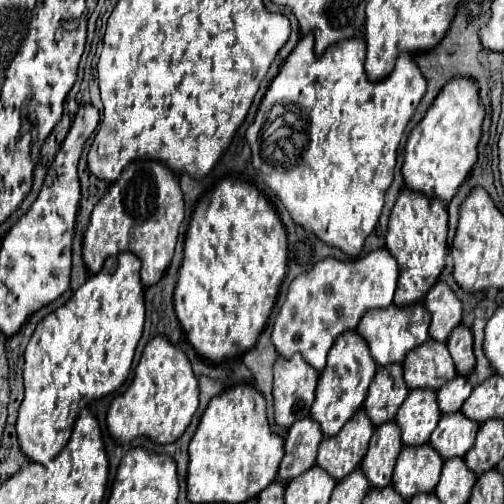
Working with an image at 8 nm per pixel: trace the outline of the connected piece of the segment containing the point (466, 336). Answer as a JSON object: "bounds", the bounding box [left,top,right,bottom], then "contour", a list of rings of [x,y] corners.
{"bounds":[447,325,475,375],"contour":[[[457,325],[447,339],[449,353],[457,365],[457,373],[469,375],[475,369],[475,353],[473,353],[473,333],[465,325]]]}

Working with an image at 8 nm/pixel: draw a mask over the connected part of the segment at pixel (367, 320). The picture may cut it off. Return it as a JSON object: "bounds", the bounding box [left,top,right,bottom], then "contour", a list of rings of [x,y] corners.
{"bounds":[359,303,431,365],"contour":[[[413,303],[413,305],[389,305],[387,309],[371,309],[367,311],[361,321],[359,321],[359,335],[365,337],[371,357],[379,365],[389,365],[389,363],[403,363],[403,357],[407,355],[409,349],[415,349],[415,345],[423,345],[423,341],[429,339],[429,323],[431,315],[427,313],[423,303]]]}

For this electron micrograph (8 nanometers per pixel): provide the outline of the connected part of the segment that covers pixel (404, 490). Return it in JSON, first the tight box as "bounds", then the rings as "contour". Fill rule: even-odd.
{"bounds":[393,445,443,499],"contour":[[[405,445],[397,457],[393,471],[393,487],[403,499],[411,499],[417,493],[435,491],[441,475],[443,459],[429,445]]]}

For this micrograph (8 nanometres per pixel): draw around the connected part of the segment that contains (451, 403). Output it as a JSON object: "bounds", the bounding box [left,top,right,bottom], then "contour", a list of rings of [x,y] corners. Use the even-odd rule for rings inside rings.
{"bounds":[437,375,473,413],"contour":[[[457,375],[453,377],[447,385],[443,385],[443,389],[437,391],[437,399],[439,399],[439,409],[443,413],[455,413],[461,409],[461,405],[465,403],[465,399],[471,395],[473,387],[467,381],[467,377]]]}

